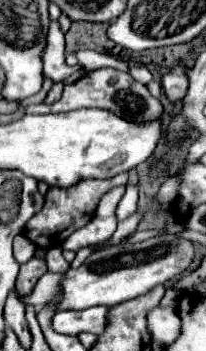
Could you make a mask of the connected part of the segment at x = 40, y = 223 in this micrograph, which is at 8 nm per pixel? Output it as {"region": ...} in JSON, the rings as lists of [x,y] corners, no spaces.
{"region":[[[119,173],[111,179],[79,181],[79,185],[73,185],[71,189],[49,189],[45,195],[43,209],[37,215],[33,215],[29,219],[29,223],[25,225],[25,237],[31,239],[41,249],[49,249],[49,247],[63,243],[69,233],[85,227],[93,219],[97,203],[103,193],[107,193],[109,189],[113,189],[117,185],[125,185],[125,183],[127,183],[127,173]]]}

